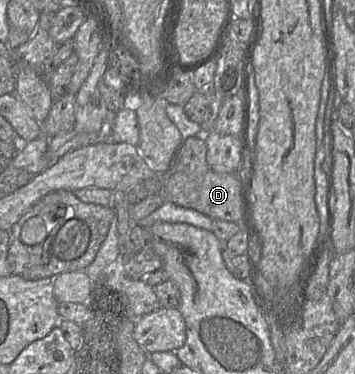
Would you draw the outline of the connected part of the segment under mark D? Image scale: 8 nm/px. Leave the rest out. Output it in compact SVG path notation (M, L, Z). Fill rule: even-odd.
M191 136L183 140L172 164L160 175L161 189L158 193L164 201L184 208L194 209L211 219L240 223L240 185L235 174L218 173L206 161L207 145L203 136Z

